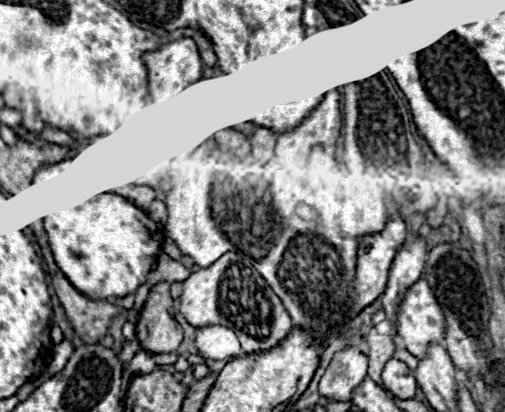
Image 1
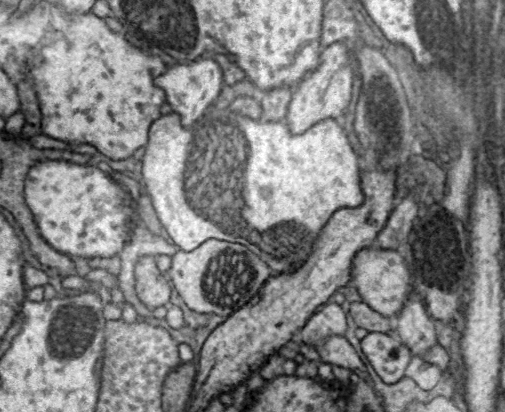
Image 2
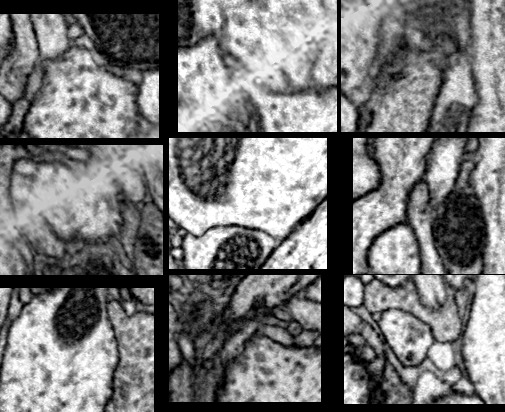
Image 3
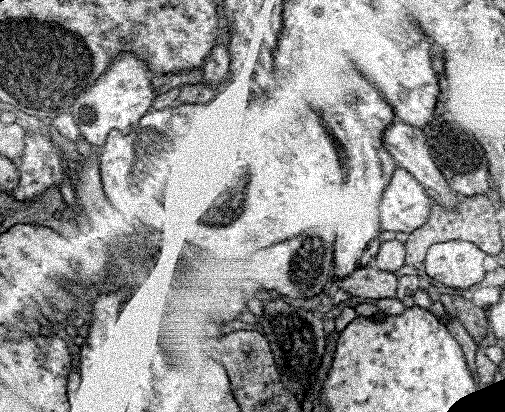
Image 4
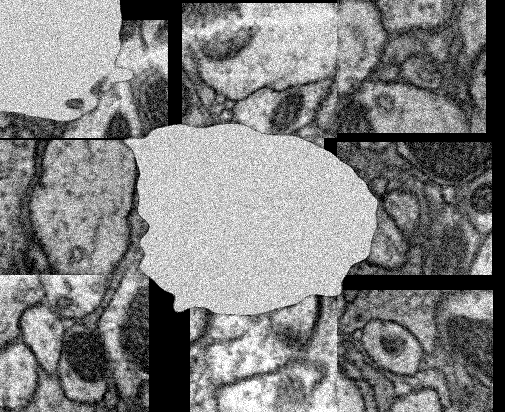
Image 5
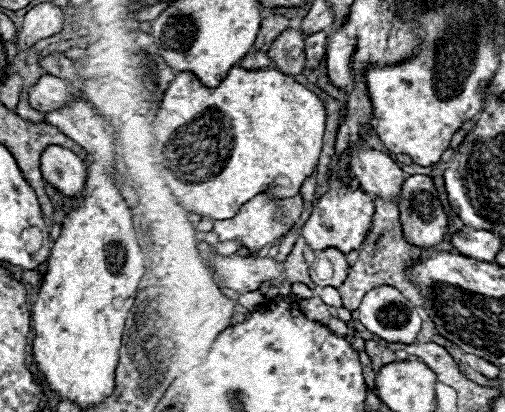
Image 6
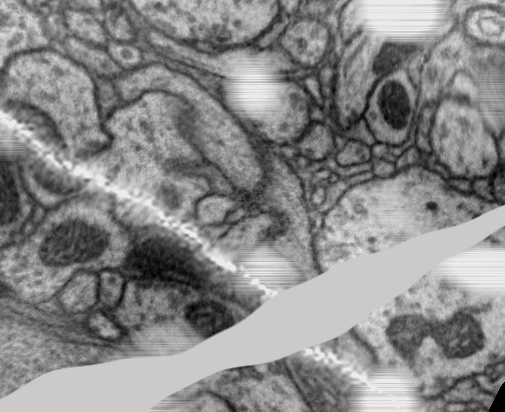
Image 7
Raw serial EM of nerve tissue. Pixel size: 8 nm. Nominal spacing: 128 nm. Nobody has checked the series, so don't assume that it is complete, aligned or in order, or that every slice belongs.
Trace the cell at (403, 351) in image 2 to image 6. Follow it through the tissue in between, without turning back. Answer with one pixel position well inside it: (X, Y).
(384, 310)

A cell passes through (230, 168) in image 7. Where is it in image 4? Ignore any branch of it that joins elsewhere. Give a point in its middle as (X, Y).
(298, 269)

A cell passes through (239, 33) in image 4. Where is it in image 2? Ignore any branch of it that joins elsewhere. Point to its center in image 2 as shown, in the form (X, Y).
(324, 94)

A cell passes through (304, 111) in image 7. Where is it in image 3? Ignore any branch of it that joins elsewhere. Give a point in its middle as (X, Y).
(395, 259)

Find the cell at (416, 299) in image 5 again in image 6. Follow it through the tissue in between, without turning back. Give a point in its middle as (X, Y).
(384, 259)

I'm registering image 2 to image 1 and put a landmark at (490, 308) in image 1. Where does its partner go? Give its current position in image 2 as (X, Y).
(474, 289)

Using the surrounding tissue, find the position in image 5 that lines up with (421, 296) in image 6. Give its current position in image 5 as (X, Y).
(423, 319)

